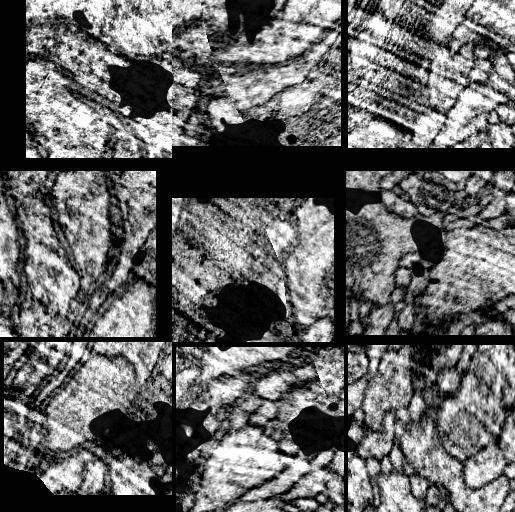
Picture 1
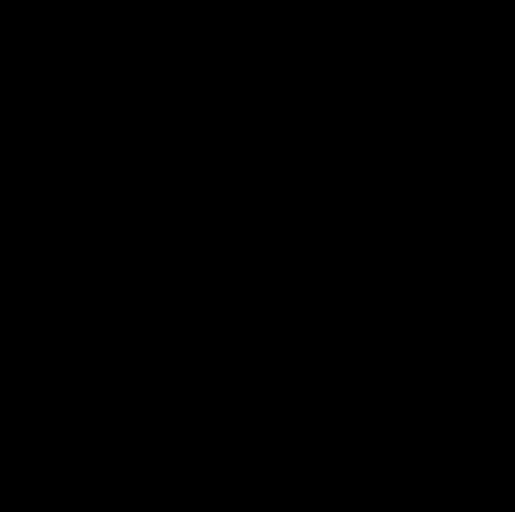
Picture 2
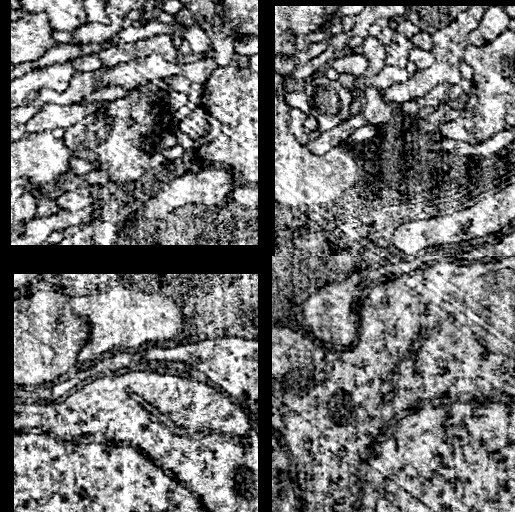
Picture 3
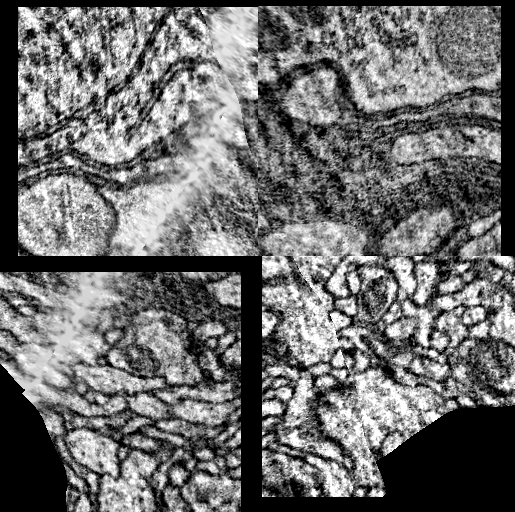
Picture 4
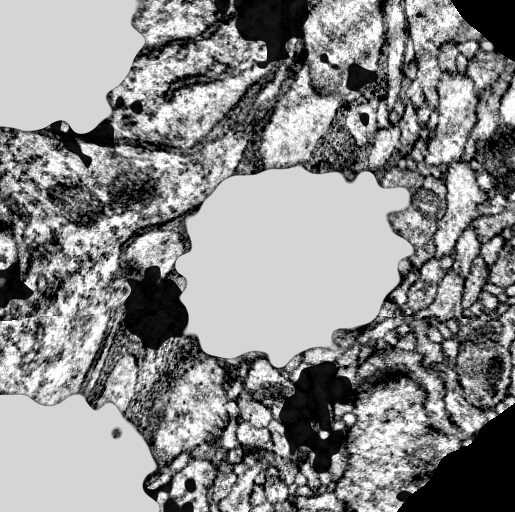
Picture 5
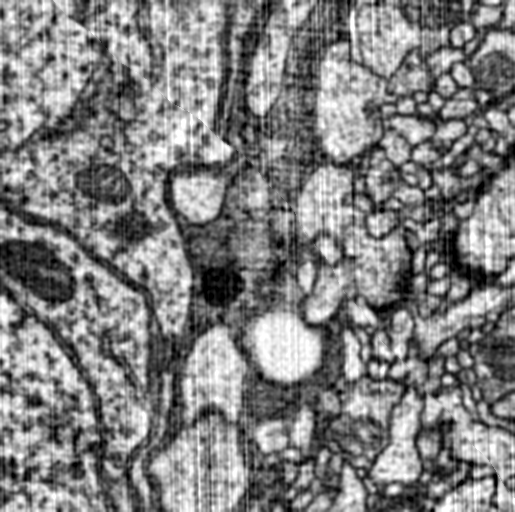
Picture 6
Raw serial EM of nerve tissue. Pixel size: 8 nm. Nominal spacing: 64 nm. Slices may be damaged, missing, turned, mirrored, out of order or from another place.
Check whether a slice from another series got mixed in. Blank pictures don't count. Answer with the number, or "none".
none

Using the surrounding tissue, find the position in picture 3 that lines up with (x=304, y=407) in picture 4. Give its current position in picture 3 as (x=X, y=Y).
(x=217, y=23)

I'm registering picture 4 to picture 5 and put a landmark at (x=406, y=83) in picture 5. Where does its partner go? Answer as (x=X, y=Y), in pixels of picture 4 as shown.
(x=42, y=310)

